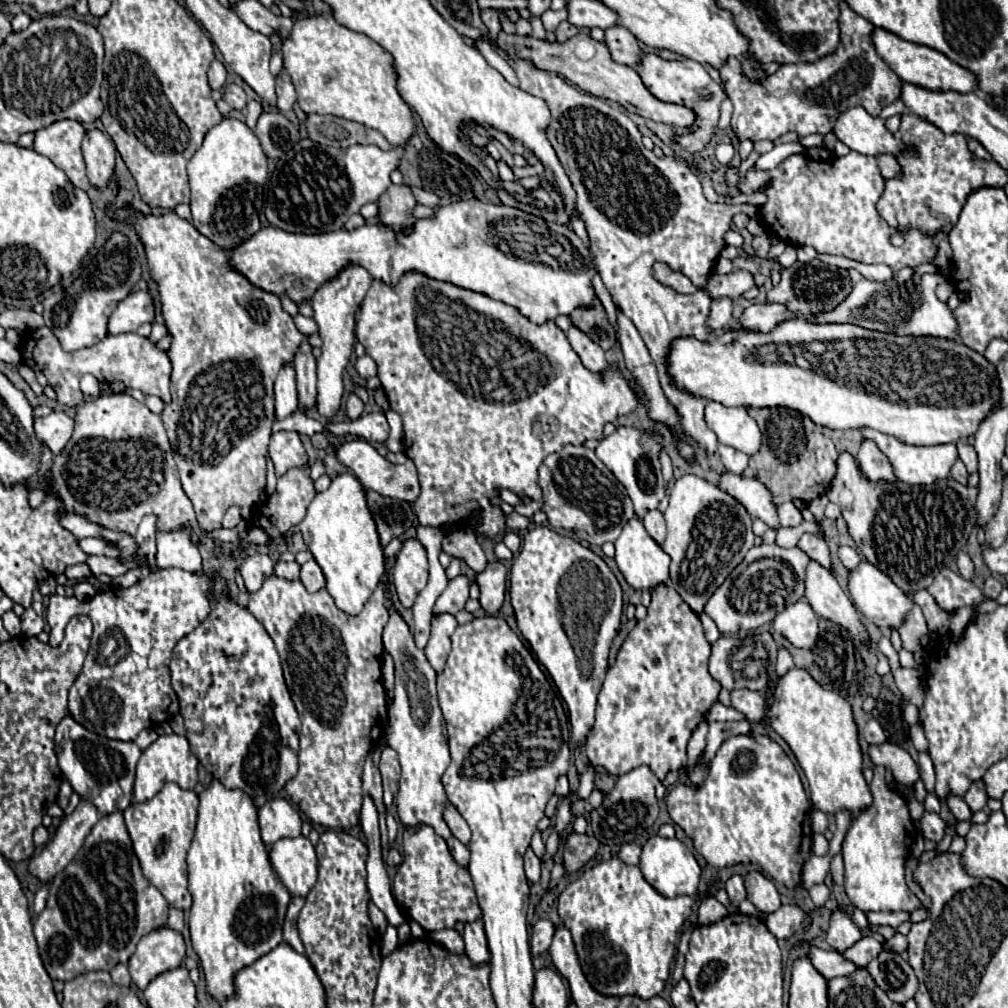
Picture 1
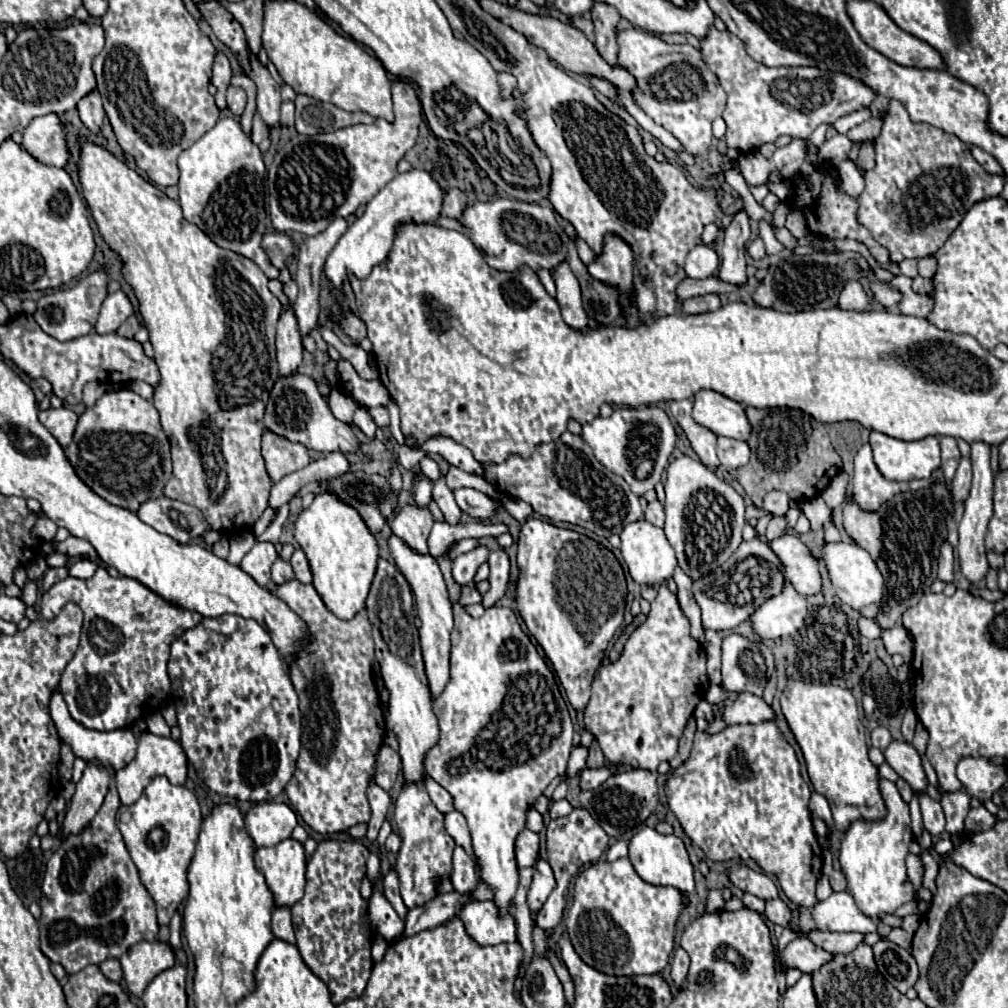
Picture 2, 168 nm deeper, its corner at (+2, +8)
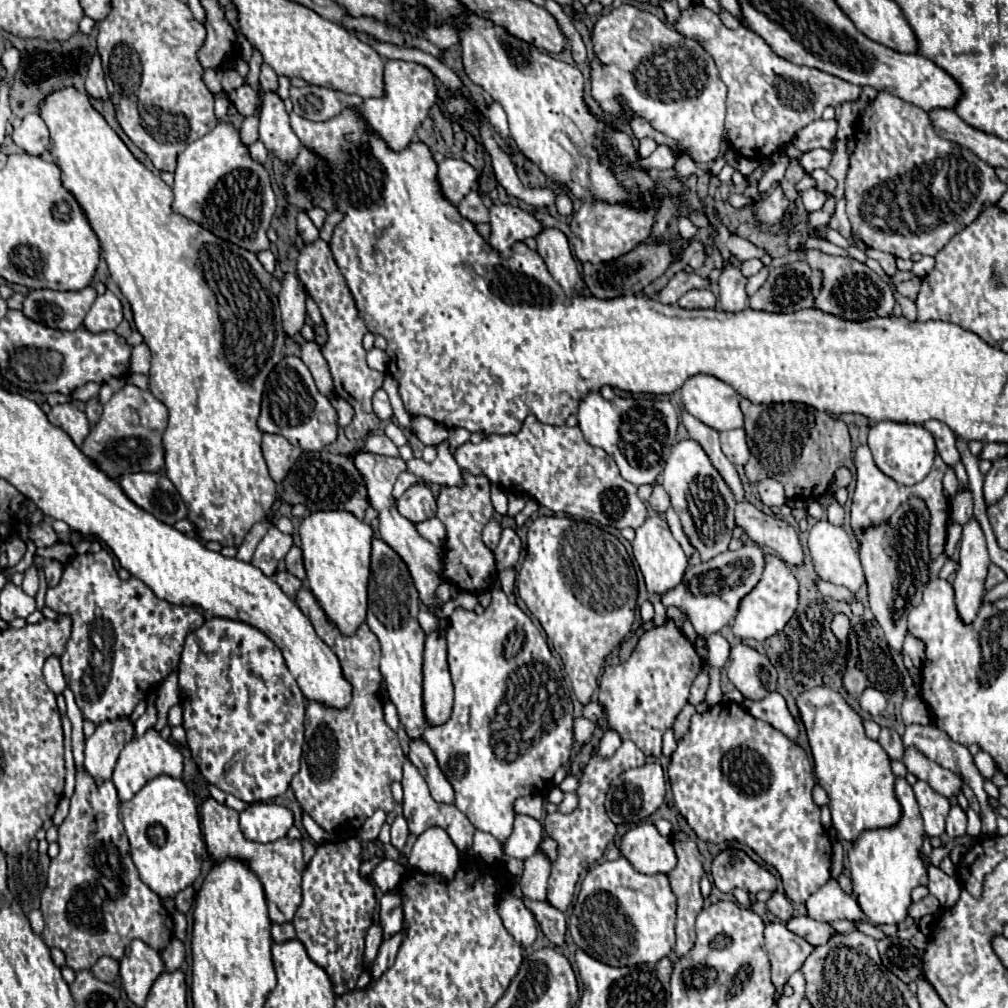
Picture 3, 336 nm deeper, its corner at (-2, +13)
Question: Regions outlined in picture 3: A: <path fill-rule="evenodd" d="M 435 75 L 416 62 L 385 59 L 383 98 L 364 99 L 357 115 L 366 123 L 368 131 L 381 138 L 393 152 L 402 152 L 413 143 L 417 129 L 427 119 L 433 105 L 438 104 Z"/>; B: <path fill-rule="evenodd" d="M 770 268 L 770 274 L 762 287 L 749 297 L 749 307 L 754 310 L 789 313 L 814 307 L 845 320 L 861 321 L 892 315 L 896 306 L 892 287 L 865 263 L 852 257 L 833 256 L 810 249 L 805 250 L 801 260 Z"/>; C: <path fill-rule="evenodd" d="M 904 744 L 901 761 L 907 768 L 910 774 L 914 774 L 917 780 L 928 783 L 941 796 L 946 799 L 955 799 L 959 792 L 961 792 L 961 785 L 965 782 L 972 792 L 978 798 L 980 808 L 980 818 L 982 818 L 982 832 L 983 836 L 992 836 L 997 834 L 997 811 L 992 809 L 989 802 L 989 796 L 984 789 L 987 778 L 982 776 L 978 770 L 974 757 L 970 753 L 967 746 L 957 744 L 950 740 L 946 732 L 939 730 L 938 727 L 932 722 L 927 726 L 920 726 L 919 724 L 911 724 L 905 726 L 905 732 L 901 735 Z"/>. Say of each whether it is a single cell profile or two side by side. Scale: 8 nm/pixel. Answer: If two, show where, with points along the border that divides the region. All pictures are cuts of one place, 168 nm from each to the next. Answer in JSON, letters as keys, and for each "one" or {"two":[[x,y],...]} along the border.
{"A":"one","B":{"two":[[805,258],[809,265],[817,268],[822,273],[820,291],[813,302],[813,306]]},"C":{"two":[[905,747],[913,745],[931,760],[953,771],[963,782]]}}

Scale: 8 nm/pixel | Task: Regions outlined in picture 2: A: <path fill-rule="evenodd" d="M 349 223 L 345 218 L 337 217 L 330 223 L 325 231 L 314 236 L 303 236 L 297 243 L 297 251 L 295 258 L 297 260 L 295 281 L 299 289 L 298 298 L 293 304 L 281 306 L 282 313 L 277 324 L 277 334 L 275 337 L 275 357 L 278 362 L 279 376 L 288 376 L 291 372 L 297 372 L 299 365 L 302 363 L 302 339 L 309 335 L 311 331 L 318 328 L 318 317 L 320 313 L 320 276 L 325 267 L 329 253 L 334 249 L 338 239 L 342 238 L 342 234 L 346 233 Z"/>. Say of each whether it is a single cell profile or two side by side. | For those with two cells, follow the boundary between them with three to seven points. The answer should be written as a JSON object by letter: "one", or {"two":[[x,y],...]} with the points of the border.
{"A":{"two":[[293,304],[298,329],[303,336]]}}

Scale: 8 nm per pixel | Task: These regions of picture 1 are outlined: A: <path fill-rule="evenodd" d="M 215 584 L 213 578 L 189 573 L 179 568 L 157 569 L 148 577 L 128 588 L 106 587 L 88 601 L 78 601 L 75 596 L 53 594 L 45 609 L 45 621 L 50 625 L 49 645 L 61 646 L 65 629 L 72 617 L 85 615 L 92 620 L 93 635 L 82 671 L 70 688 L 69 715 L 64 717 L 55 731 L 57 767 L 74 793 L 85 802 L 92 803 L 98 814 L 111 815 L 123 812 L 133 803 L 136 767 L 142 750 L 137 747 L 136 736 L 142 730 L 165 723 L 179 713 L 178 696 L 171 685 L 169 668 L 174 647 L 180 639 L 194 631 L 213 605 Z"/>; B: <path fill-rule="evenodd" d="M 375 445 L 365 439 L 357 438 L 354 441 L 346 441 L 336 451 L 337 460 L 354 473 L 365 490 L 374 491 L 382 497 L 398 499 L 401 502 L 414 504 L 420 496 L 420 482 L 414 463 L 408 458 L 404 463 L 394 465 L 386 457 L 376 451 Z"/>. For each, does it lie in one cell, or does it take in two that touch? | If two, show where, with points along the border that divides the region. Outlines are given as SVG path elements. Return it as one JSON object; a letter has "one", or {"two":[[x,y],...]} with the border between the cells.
{"A":{"two":[[69,713],[79,724],[100,735],[118,740],[132,741]]},"B":"one"}

